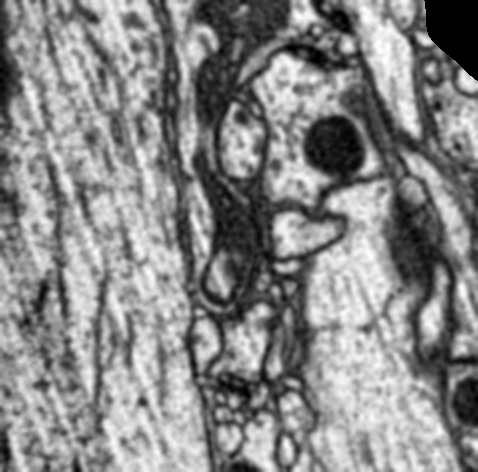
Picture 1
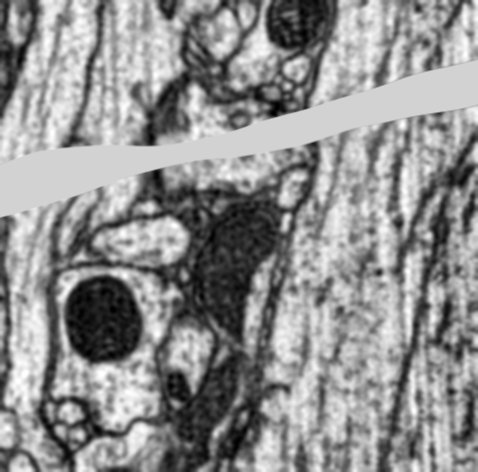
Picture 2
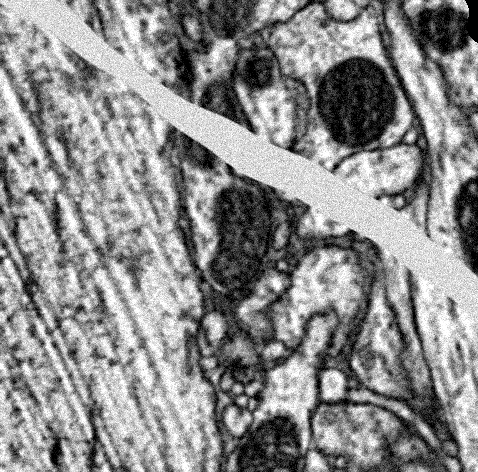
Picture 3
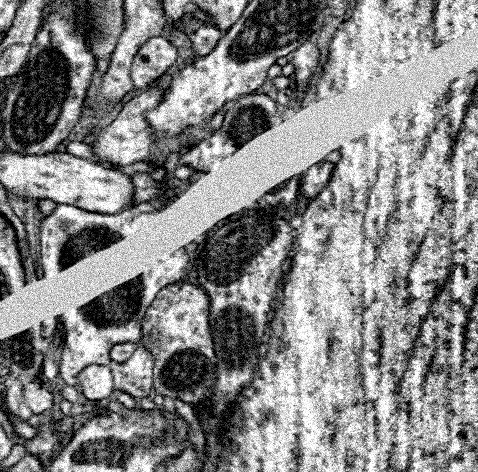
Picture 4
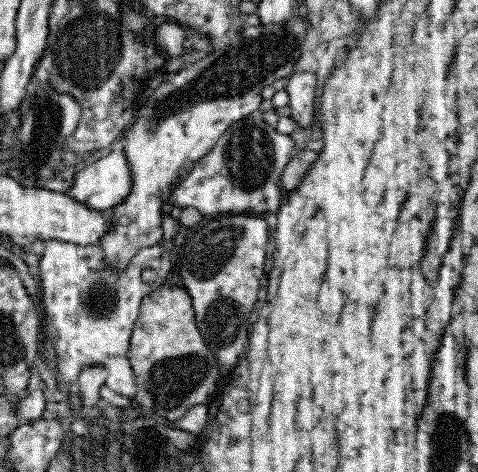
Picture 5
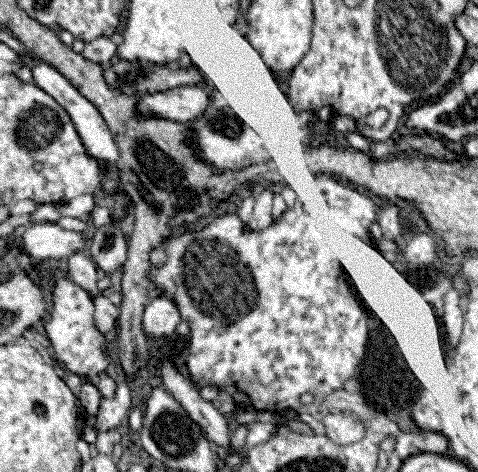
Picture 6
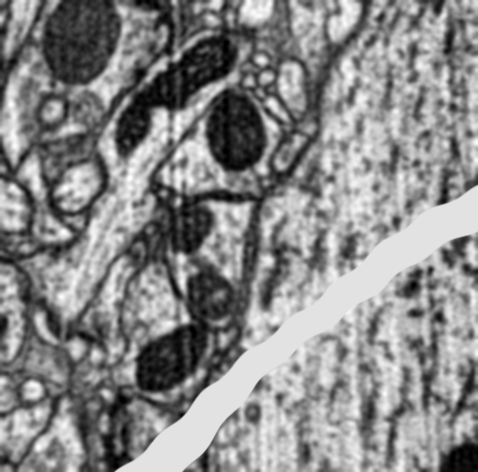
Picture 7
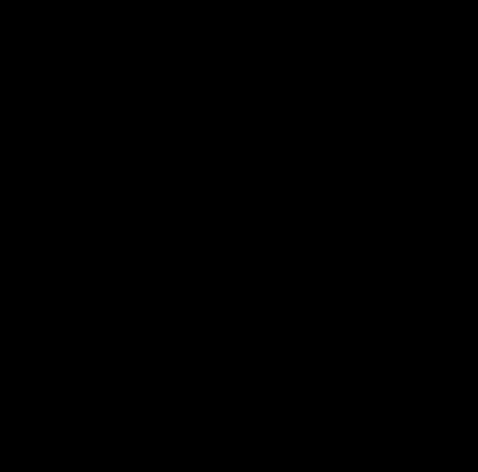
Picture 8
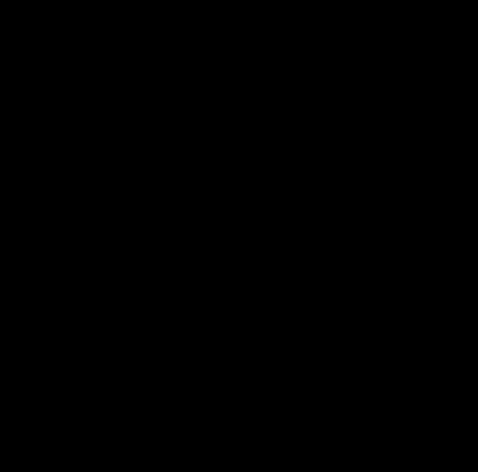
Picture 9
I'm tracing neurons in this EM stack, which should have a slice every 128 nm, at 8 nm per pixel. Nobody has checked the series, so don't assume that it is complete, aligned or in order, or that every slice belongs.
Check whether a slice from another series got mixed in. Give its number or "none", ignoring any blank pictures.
6

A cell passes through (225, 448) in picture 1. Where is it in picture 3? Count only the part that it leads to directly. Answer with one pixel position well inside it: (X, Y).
(237, 420)

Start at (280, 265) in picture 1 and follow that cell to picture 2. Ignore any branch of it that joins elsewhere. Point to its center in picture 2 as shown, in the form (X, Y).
(149, 207)

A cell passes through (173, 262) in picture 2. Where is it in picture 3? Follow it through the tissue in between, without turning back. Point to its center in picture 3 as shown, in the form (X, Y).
(362, 178)

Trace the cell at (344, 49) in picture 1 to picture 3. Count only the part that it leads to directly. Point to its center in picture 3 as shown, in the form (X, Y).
(343, 7)

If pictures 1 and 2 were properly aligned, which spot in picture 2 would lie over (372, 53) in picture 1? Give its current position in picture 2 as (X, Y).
(36, 400)

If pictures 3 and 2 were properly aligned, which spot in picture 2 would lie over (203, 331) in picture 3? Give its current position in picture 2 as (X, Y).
(302, 196)

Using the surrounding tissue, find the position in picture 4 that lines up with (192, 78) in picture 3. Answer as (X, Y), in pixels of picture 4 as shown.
(240, 402)

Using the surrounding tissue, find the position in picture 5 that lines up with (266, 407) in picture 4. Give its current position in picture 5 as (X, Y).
(248, 393)

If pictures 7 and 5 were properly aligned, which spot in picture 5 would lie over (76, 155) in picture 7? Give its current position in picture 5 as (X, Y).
(81, 162)

